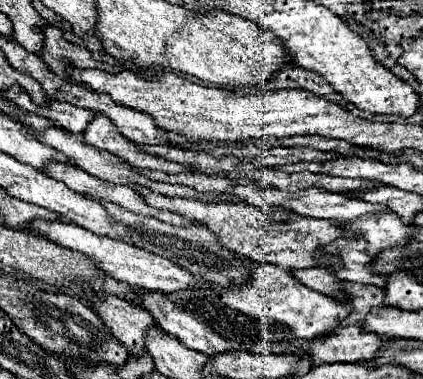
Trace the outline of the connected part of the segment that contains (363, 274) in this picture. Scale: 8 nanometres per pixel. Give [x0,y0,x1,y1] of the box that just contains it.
[325,237,385,287]

